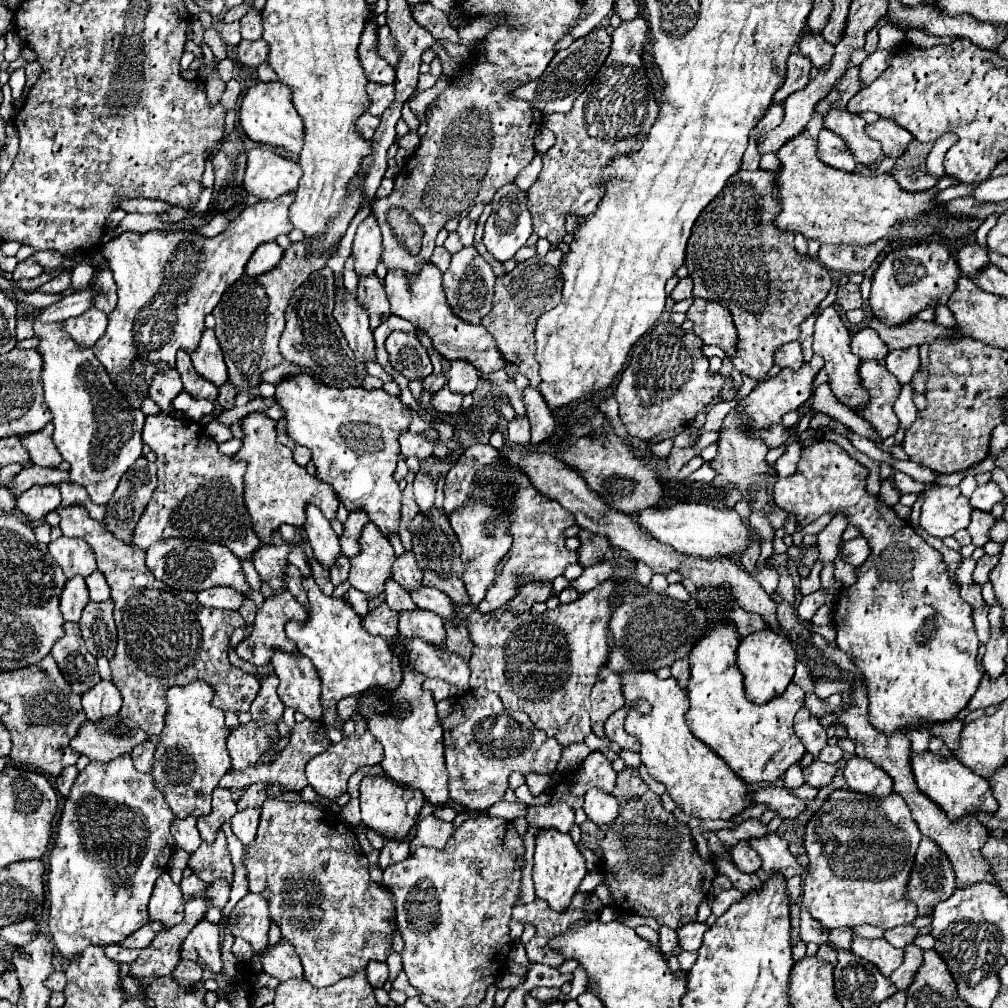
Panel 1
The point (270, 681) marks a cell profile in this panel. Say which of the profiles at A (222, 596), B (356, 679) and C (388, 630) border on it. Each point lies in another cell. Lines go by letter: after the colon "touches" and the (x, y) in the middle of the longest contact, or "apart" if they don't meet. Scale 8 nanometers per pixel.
A: apart
B: apart
C: apart

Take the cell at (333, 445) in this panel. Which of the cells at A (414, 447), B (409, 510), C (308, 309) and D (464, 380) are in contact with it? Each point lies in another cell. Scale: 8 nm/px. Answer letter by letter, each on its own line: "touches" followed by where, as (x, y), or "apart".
A: touches (398, 440)
B: touches (399, 512)
C: touches (339, 387)
D: apart

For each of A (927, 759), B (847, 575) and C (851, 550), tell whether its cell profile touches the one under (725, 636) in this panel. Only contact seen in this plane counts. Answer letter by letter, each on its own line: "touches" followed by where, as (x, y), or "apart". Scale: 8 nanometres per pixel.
A: apart
B: apart
C: apart

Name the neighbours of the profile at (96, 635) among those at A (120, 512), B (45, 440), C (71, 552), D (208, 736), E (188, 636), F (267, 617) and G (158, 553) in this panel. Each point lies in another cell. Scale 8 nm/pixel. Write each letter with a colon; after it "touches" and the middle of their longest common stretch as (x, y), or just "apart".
A: apart
B: apart
C: apart
D: apart
E: touches (115, 628)
F: apart
G: apart

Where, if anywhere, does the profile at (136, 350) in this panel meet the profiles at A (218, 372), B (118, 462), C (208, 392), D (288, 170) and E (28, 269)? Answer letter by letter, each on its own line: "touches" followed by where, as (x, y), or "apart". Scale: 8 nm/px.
A: touches (198, 342)
B: touches (112, 380)
C: touches (176, 354)
D: touches (277, 197)
E: apart

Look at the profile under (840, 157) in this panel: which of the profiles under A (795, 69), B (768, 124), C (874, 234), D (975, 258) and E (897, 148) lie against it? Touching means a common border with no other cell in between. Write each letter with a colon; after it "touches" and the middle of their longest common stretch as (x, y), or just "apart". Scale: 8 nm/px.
A: apart
B: apart
C: touches (827, 163)
D: apart
E: apart

